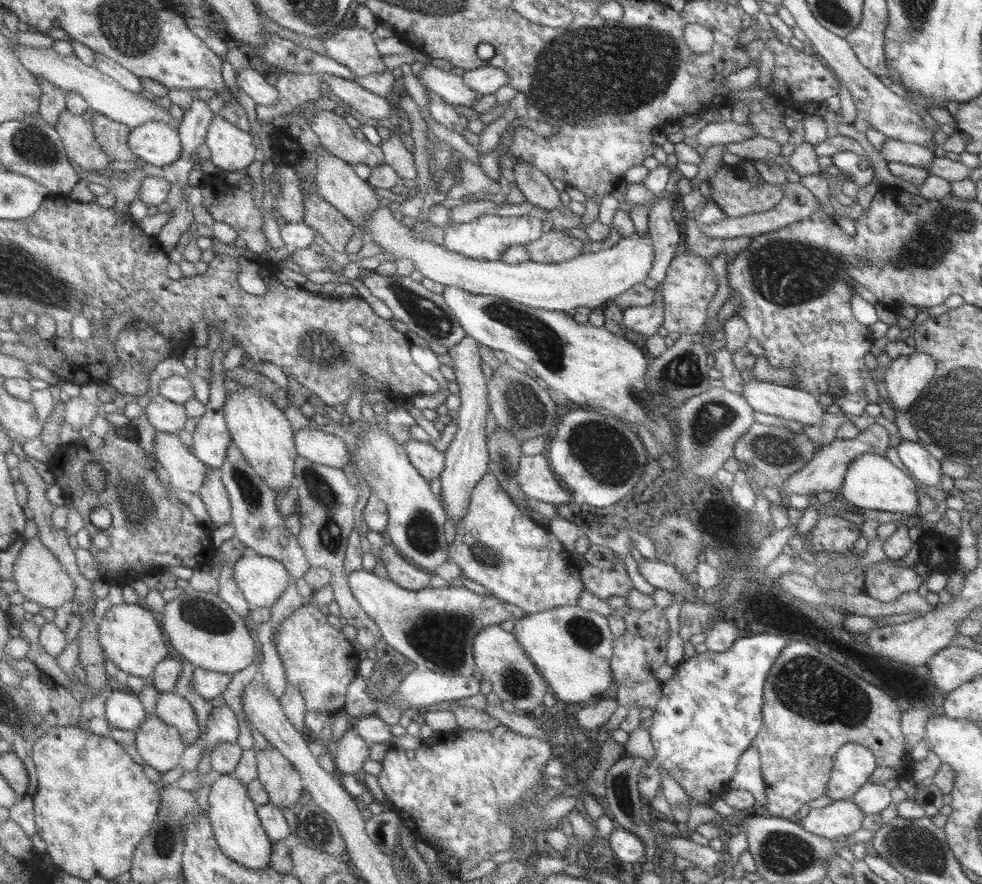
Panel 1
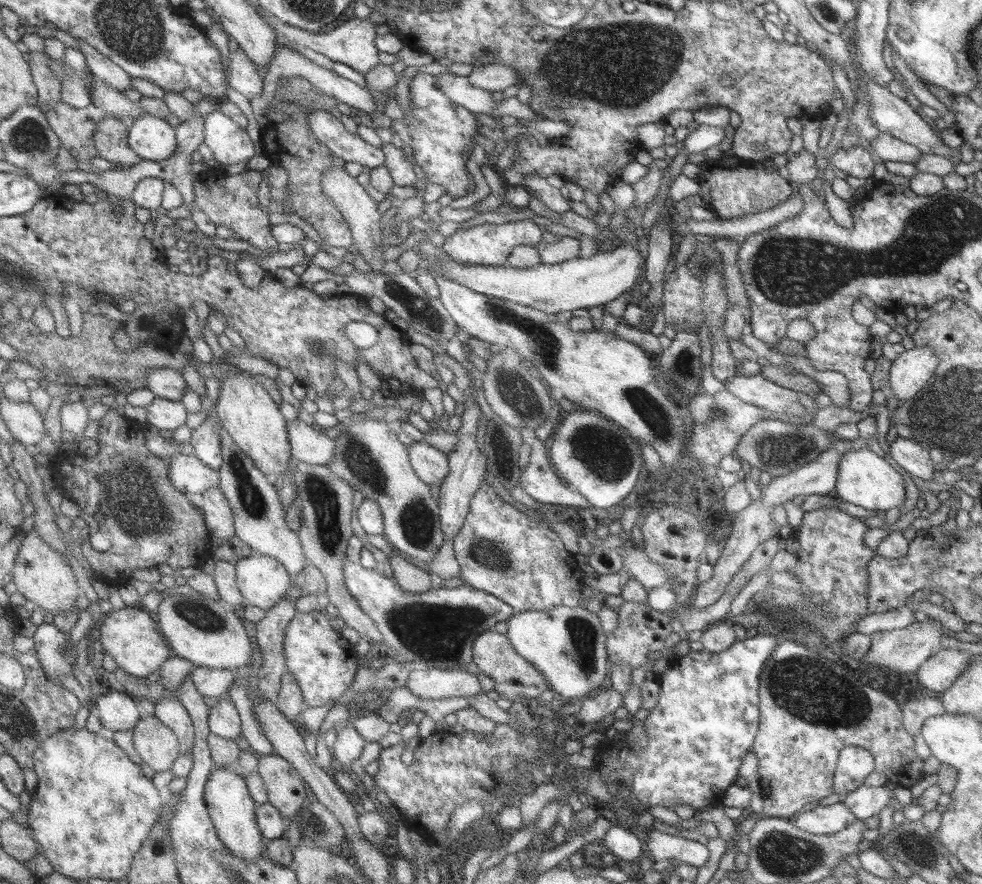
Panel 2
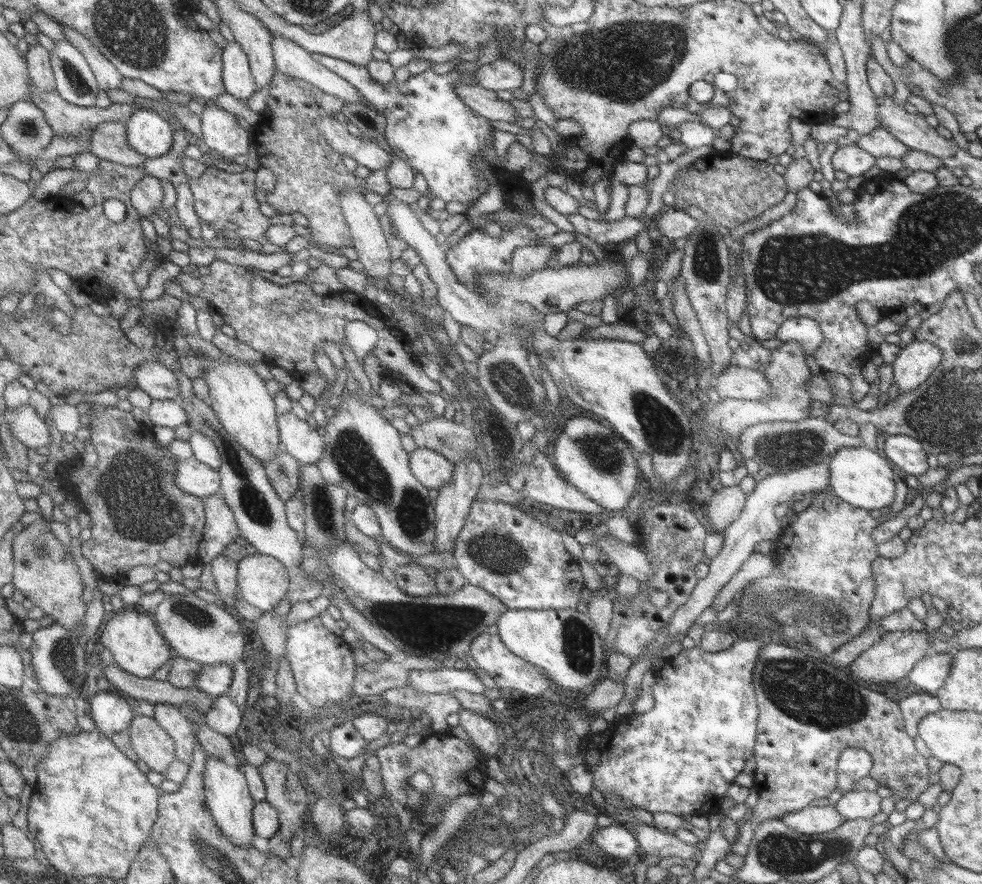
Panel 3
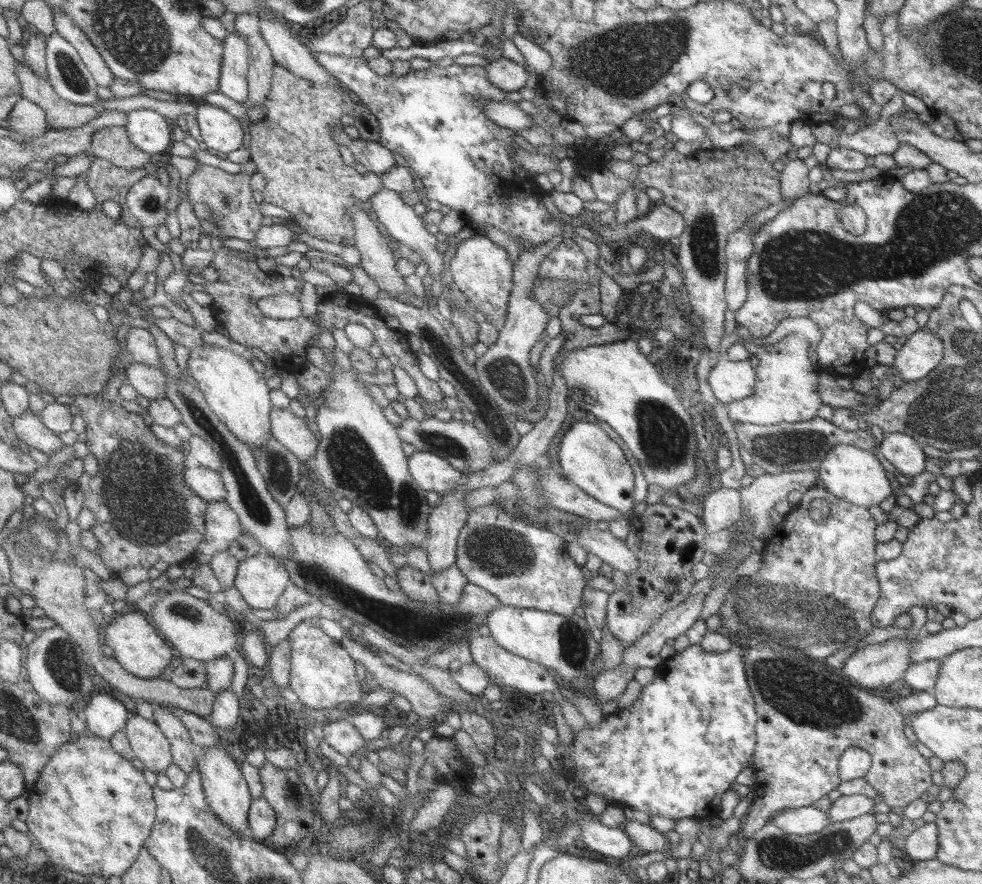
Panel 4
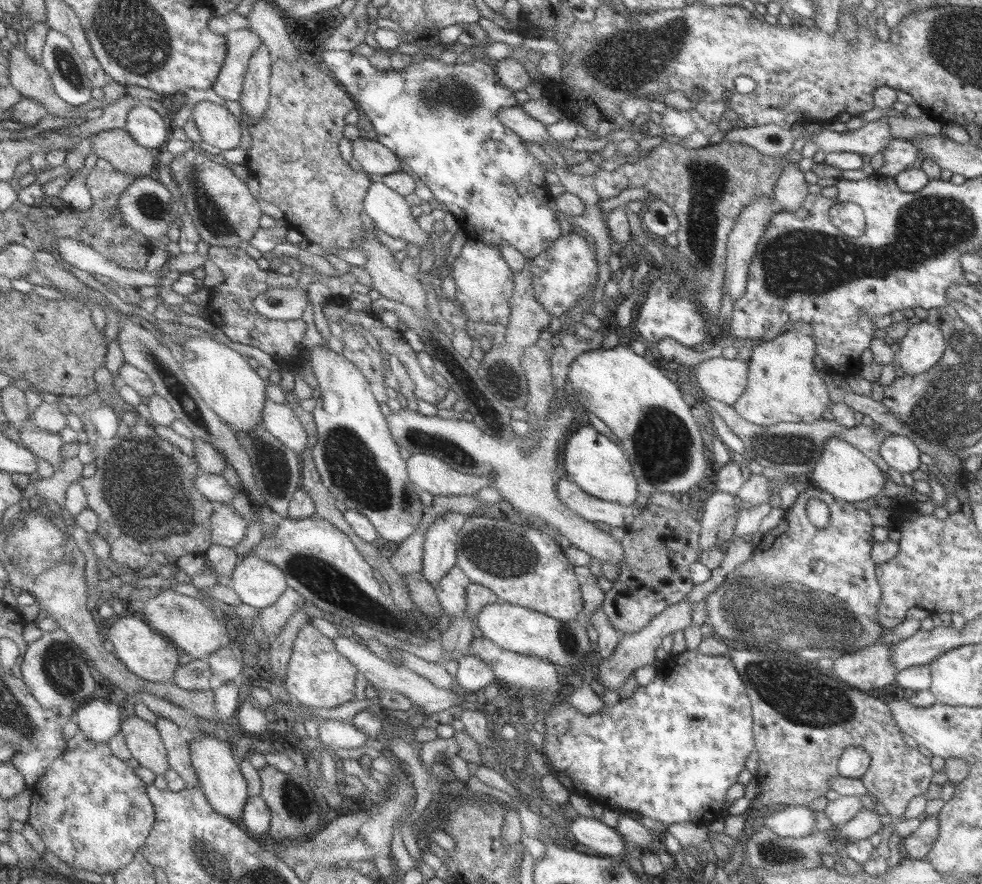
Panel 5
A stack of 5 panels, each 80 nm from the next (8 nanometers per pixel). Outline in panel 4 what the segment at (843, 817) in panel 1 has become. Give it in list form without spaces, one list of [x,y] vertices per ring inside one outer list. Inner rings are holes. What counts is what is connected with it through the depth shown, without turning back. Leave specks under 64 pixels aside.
[[[807,805],[778,812],[768,823],[779,828],[783,834],[808,836],[823,831],[832,824],[832,820],[825,811]]]

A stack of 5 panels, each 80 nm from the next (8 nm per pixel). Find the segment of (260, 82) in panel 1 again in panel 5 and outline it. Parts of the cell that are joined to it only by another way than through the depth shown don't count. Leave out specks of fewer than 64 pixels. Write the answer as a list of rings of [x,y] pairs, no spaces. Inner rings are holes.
[[[248,26],[229,30],[225,35],[229,46],[228,53],[212,90],[234,106],[244,92],[245,75],[251,57],[260,47],[262,40],[258,33]]]

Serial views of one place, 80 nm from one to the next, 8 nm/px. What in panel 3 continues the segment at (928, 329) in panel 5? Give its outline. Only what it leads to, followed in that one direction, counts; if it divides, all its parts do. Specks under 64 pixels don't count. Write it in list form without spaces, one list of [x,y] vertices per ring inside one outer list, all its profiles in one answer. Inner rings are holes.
[[[918,337],[915,342],[907,344],[899,350],[897,357],[891,362],[893,384],[897,393],[909,393],[917,389],[941,361],[941,351]]]

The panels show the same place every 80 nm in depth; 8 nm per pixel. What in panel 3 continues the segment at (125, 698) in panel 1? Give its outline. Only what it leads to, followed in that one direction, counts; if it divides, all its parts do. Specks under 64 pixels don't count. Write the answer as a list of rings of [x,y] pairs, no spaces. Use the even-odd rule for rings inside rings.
[[[98,692],[88,697],[87,713],[96,722],[97,730],[111,737],[115,733],[127,730],[136,717],[131,704],[117,693]]]

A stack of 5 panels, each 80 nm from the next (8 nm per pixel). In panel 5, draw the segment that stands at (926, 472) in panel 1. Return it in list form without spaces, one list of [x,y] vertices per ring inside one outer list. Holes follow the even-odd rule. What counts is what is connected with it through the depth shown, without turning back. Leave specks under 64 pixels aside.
[[[887,435],[881,441],[879,458],[893,470],[902,474],[915,472],[919,468],[920,450],[911,439],[901,435]]]

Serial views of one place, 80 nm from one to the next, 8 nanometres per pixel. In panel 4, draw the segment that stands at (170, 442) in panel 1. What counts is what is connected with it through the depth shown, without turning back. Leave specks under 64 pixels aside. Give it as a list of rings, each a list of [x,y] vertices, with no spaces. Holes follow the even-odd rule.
[[[191,462],[184,474],[189,489],[195,495],[201,496],[205,501],[212,503],[215,500],[224,500],[228,497],[225,482],[222,476],[216,471],[196,465]]]

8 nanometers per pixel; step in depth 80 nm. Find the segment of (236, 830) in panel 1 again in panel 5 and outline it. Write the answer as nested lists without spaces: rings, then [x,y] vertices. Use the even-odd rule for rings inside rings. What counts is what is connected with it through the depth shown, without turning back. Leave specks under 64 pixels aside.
[[[204,735],[190,739],[190,747],[192,748],[192,763],[196,767],[200,785],[209,802],[219,814],[223,814],[233,822],[242,823],[250,794],[248,793],[248,782],[240,767],[242,758],[237,758],[233,754],[231,741],[227,743],[227,740]]]

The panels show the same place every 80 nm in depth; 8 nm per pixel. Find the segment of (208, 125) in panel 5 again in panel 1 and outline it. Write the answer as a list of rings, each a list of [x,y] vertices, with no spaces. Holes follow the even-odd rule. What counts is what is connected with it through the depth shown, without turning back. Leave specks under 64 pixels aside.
[[[217,114],[206,136],[206,146],[211,153],[210,160],[217,170],[247,170],[261,155],[253,138],[249,131],[240,130]]]

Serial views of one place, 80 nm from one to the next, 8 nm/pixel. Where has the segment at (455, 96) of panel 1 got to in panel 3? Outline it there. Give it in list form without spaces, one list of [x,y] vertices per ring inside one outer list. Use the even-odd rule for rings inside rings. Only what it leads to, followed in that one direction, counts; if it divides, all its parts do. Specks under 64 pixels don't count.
[[[459,83],[456,86],[456,93],[471,110],[489,120],[510,123],[516,118],[521,119],[510,101],[497,98],[497,94],[492,90],[473,83]]]

